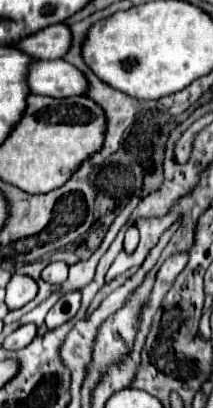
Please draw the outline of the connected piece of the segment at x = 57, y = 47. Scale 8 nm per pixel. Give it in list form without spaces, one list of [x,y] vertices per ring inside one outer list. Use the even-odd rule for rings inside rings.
[[[56,24],[32,34],[30,38],[20,40],[16,48],[24,50],[36,60],[56,60],[56,58],[64,58],[70,44],[72,44],[70,28],[66,24]]]

